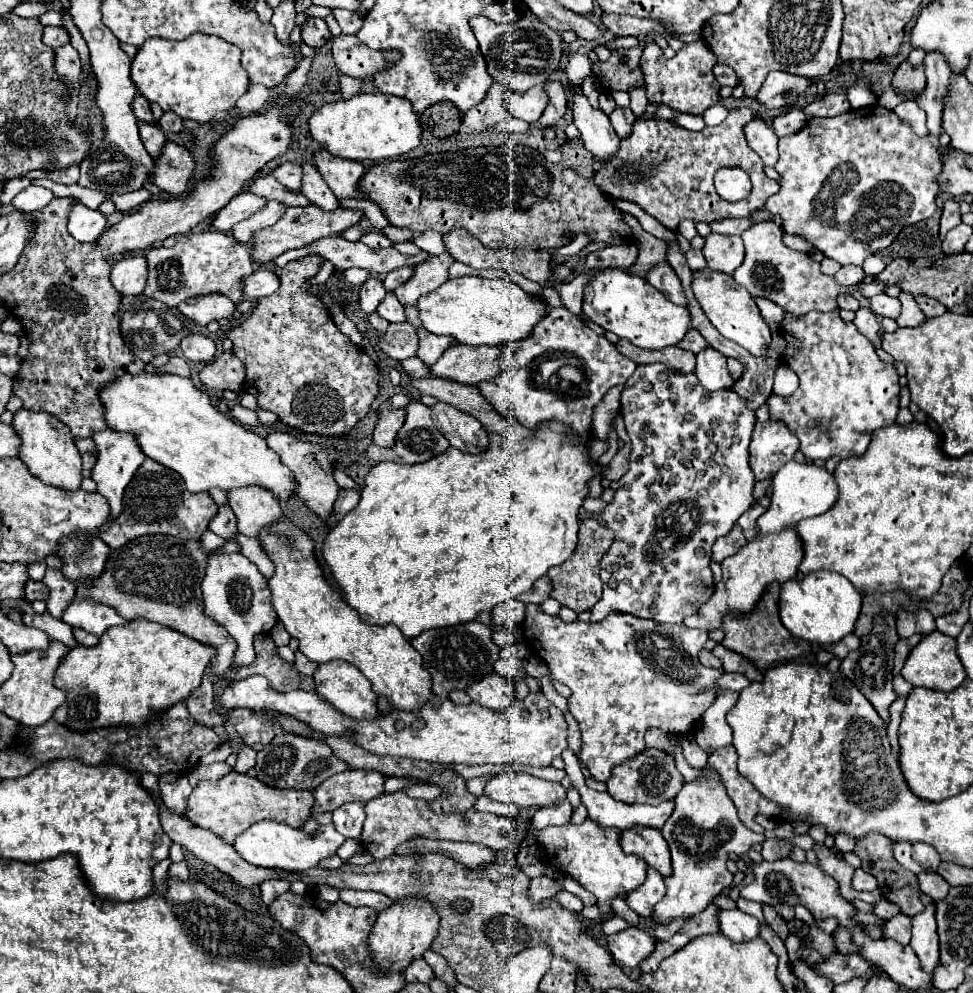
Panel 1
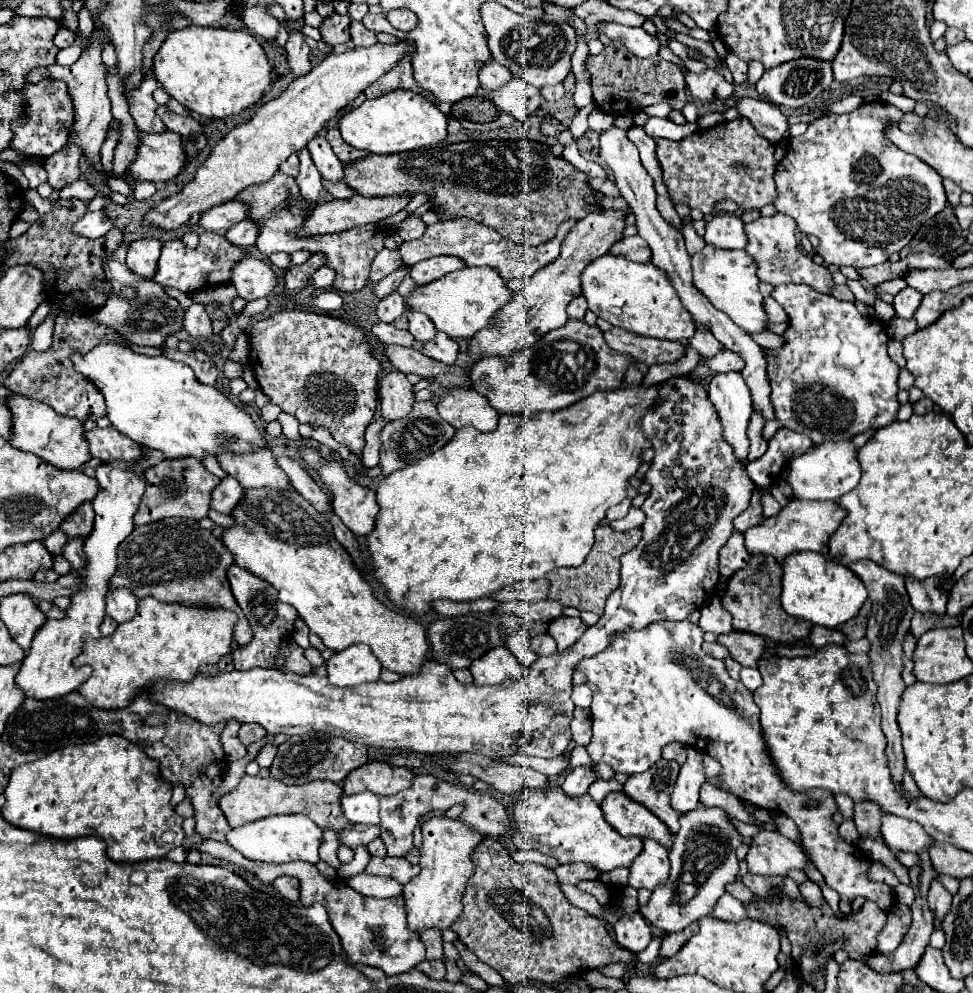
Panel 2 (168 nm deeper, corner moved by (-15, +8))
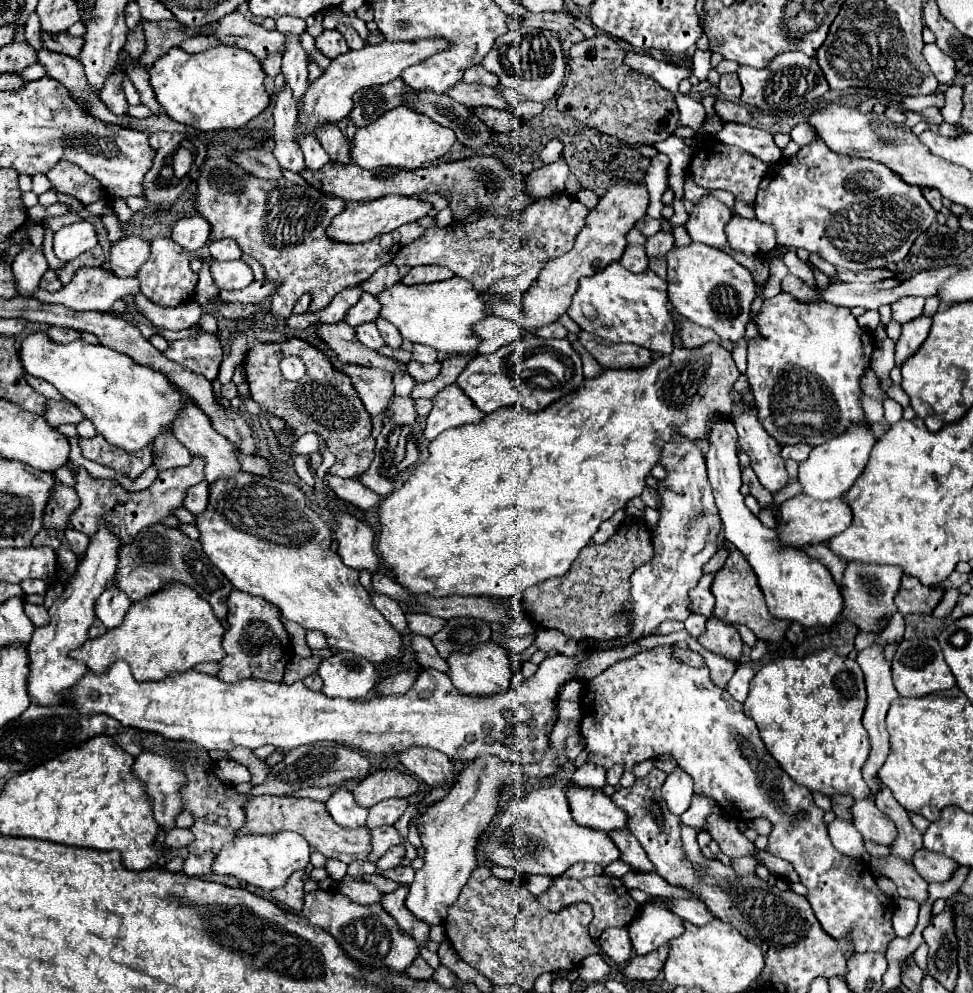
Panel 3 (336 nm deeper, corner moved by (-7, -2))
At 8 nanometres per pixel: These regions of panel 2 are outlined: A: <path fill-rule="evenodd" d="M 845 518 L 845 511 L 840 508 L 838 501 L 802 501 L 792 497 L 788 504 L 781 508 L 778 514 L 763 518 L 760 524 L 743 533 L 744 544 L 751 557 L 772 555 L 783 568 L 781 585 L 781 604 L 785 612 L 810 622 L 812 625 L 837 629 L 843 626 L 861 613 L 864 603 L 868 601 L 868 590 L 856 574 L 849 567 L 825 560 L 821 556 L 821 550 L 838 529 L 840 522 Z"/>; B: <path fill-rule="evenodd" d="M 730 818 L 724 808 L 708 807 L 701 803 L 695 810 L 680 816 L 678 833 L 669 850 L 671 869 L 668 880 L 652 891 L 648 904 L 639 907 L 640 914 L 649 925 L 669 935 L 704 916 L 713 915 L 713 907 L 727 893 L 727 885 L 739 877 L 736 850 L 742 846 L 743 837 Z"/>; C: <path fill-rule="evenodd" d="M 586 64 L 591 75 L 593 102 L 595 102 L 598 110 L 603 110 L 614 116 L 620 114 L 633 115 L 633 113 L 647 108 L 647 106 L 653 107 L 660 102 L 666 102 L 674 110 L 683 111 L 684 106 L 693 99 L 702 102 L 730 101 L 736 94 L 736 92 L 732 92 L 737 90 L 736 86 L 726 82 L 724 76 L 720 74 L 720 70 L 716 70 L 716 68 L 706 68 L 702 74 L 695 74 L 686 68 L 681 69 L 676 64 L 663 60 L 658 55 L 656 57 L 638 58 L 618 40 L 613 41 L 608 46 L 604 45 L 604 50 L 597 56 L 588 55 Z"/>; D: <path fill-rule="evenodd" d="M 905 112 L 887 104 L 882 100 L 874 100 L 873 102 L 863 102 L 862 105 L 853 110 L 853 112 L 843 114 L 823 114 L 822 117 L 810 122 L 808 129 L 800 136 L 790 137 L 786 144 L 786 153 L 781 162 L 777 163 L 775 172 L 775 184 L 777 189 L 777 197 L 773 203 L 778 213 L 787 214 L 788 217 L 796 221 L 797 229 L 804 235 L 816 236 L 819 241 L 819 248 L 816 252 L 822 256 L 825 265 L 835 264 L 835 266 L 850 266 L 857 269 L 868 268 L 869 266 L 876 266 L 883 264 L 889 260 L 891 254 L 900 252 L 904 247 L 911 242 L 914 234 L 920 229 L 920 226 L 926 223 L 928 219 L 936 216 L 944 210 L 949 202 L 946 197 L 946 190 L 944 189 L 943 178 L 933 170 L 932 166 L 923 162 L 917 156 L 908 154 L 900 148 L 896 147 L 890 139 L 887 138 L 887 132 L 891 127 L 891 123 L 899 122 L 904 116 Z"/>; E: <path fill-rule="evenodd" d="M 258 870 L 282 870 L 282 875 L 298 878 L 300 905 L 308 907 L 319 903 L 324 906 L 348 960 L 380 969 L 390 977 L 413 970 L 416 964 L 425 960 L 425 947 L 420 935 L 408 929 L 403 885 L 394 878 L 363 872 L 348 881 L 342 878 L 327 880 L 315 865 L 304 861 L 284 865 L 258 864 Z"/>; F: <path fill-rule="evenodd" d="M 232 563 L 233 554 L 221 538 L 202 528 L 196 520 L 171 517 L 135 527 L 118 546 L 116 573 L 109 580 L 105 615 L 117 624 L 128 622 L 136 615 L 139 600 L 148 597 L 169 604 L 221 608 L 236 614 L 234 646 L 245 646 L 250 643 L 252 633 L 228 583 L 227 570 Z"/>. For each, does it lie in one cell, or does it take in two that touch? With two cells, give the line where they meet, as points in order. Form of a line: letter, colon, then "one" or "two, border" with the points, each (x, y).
A: two, border (820, 553), (817, 551), (794, 552), (780, 562)
B: one
C: two, border (681, 69), (684, 88), (690, 100)
D: one
E: two, border (347, 881), (351, 887), (369, 897), (383, 899), (402, 896)
F: two, border (109, 591), (118, 587), (125, 588), (138, 601)

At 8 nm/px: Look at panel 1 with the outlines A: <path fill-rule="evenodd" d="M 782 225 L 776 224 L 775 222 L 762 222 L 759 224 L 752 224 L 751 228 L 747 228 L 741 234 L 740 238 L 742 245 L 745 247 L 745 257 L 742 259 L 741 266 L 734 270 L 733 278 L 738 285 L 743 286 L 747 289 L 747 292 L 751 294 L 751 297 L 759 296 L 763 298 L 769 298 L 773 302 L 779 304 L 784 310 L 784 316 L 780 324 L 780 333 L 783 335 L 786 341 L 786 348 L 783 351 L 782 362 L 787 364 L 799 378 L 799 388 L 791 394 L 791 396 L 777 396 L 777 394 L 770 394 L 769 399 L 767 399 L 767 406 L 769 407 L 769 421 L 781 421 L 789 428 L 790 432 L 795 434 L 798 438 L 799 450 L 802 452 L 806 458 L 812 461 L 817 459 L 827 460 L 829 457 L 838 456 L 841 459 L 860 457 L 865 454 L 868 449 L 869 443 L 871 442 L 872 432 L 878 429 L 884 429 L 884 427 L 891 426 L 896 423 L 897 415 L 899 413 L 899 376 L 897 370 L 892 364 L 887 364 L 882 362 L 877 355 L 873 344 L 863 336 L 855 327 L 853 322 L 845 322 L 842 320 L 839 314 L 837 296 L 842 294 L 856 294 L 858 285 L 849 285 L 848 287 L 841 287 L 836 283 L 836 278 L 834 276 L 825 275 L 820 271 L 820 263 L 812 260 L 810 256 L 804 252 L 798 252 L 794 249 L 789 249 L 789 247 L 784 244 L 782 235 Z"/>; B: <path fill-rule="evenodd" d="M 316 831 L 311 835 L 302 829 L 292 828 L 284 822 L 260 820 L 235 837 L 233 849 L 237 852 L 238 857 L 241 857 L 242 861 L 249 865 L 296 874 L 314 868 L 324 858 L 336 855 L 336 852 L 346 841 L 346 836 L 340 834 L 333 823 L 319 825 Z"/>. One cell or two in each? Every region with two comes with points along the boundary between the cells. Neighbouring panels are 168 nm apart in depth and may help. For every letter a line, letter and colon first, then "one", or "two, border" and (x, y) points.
A: two, border (837, 309), (828, 311), (812, 310), (798, 316), (789, 312), (784, 313)
B: one

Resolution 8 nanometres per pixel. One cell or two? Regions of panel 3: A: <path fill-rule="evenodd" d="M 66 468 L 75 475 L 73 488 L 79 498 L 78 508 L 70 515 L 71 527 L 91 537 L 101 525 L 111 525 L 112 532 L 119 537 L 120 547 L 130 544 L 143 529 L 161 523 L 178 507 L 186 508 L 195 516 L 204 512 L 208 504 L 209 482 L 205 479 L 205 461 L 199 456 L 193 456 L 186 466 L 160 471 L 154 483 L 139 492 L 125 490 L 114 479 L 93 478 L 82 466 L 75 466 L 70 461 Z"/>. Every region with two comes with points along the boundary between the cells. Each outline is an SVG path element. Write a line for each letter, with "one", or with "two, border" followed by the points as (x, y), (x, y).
A: two, border (205, 479), (195, 483), (185, 492), (182, 506)

